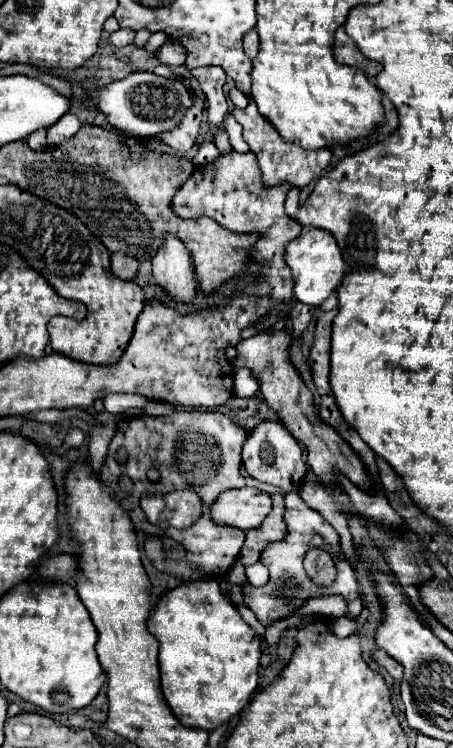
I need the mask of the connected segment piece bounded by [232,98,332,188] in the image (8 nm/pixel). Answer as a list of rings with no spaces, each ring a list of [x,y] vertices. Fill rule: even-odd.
[[[250,98],[246,108],[234,108],[232,114],[244,128],[244,140],[258,158],[258,164],[260,164],[260,170],[262,170],[262,180],[264,180],[266,186],[274,186],[274,184],[280,184],[280,182],[290,182],[290,184],[302,188],[302,186],[310,184],[314,180],[314,176],[320,176],[326,170],[326,166],[330,164],[330,158],[332,158],[330,148],[306,150],[300,144],[282,140],[278,130],[274,130],[270,126],[270,122],[266,118],[262,118],[262,114],[258,112],[252,98]]]

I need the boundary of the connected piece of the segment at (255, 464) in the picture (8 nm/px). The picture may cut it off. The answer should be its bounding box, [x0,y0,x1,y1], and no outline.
[242,420,306,492]

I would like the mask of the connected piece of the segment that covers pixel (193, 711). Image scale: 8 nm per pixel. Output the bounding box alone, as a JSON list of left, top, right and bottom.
[148,580,262,732]

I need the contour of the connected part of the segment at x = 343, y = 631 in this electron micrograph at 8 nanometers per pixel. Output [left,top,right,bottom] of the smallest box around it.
[332,616,358,636]

